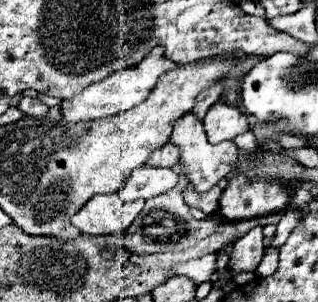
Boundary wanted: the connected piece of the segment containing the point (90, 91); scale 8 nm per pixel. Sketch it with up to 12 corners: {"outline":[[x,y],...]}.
{"outline":[[155,48],[143,62],[61,102],[67,124],[107,118],[143,102],[175,68]]}

